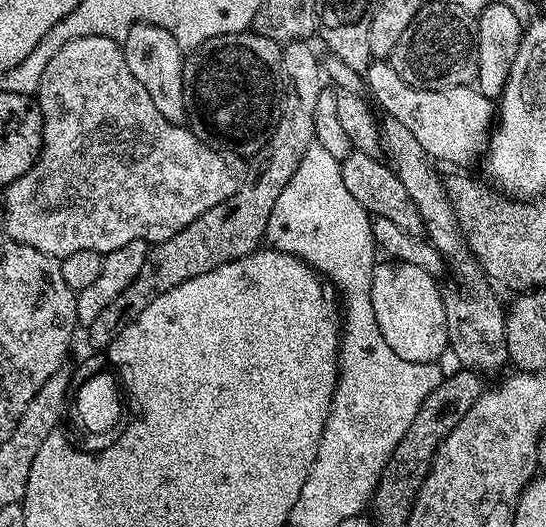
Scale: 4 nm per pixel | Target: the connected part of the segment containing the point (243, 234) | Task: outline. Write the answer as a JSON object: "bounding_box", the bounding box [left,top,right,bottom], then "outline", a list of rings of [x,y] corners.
{"bounding_box":[88,41,324,349],"outline":[[[306,41],[287,43],[282,47],[282,56],[278,62],[277,76],[280,80],[280,98],[276,103],[276,122],[273,124],[270,138],[258,150],[258,164],[247,170],[242,184],[220,205],[212,205],[196,221],[192,221],[180,233],[168,237],[163,243],[151,246],[146,252],[144,269],[136,273],[136,281],[116,297],[96,317],[96,321],[88,324],[91,348],[106,349],[110,342],[122,332],[156,297],[168,293],[176,285],[188,281],[192,277],[200,277],[200,273],[208,273],[220,265],[233,259],[259,250],[266,237],[268,217],[280,197],[280,193],[292,181],[300,161],[304,161],[304,153],[315,146],[314,122],[316,121],[316,97],[324,89],[324,67],[320,55],[310,48]]]}

